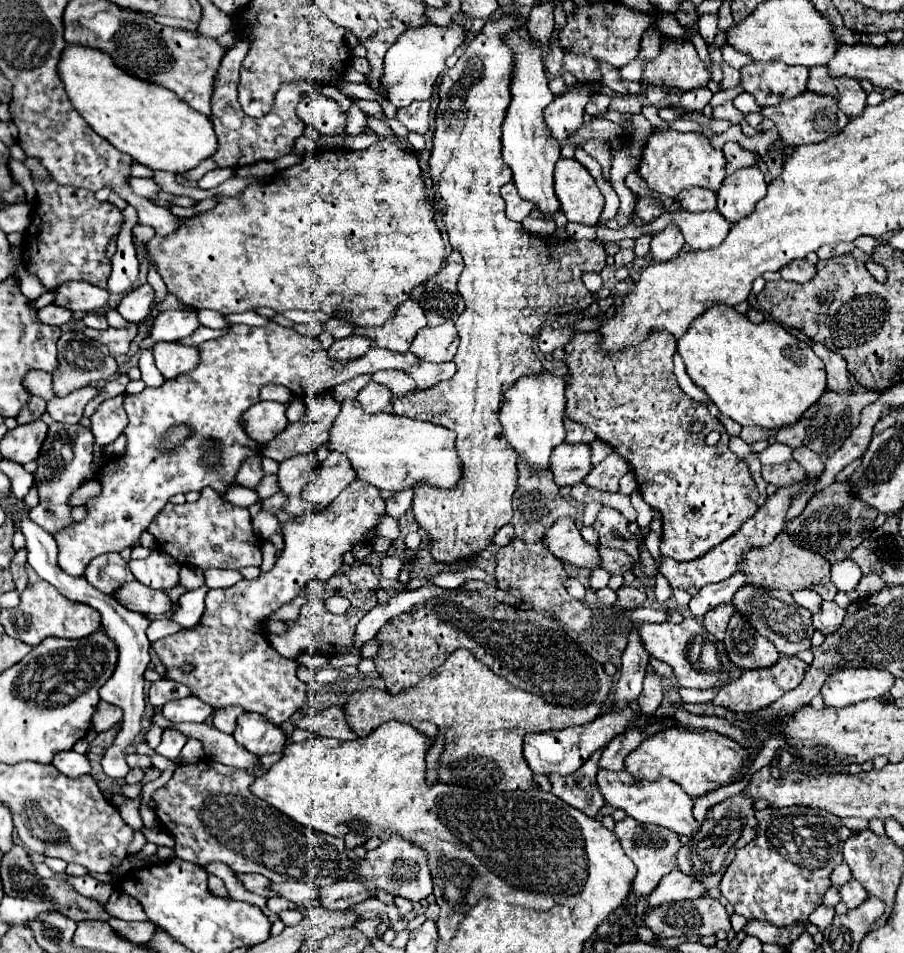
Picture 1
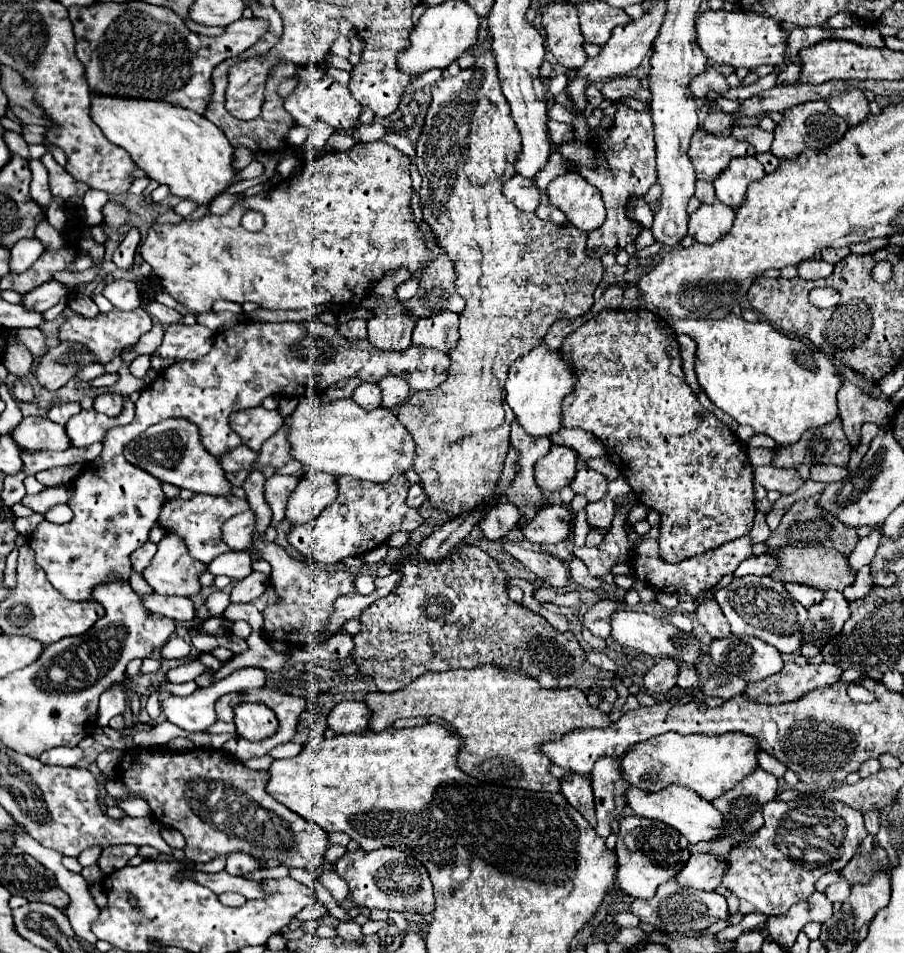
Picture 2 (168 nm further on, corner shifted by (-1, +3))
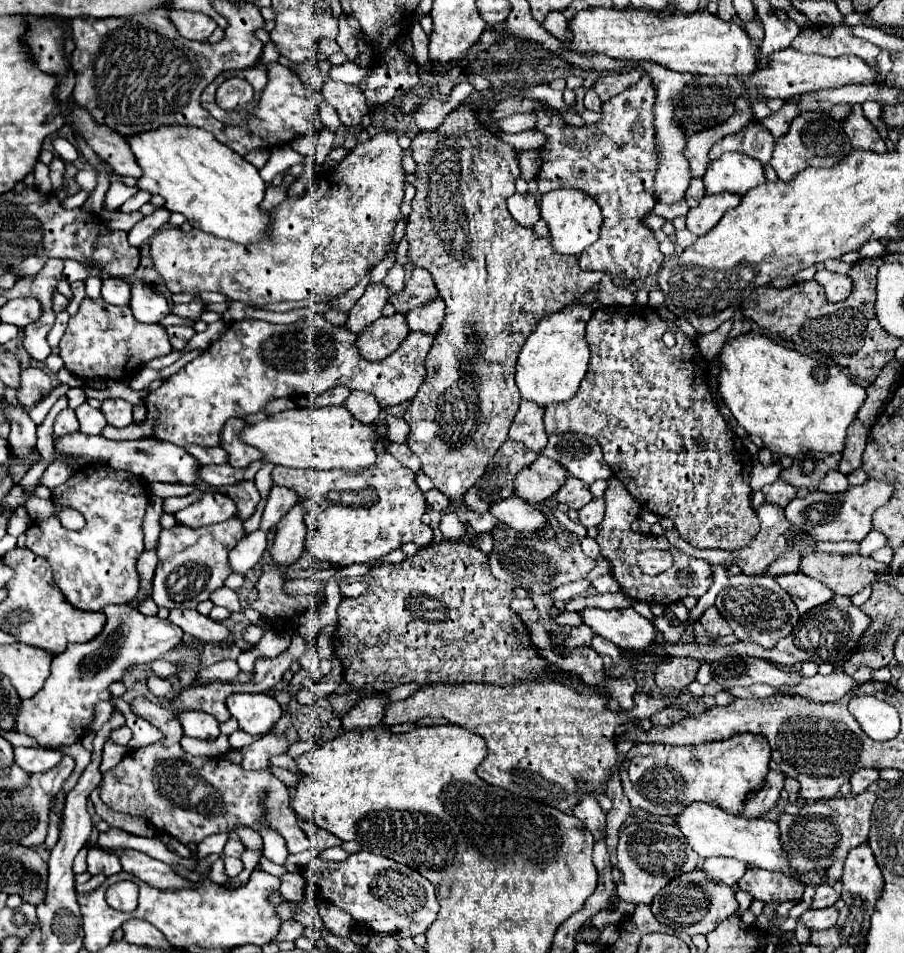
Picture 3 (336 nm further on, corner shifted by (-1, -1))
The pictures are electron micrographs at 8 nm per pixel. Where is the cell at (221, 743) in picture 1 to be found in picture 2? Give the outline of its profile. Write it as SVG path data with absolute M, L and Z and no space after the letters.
M263 755L263 757L253 757L253 759L245 759L243 765L247 769L269 769L269 765L273 763L271 755Z

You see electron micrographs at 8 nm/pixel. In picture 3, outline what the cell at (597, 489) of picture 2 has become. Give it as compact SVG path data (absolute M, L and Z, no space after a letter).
M567 477L565 485L553 495L553 499L557 503L569 505L571 509L581 509L583 505L589 503L589 495L591 495L591 491L583 481L577 481L575 477Z

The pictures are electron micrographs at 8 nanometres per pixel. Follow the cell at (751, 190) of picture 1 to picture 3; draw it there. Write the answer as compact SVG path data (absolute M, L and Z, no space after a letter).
M725 153L711 161L703 175L703 183L707 193L731 191L745 195L749 189L765 183L763 165L749 155L745 157L745 153Z

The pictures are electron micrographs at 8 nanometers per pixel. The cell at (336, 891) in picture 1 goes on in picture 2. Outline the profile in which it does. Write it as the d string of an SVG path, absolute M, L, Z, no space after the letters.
M313 901L311 905L307 905L297 917L299 921L315 921L319 917L323 917L327 913L327 907L321 903L321 901Z

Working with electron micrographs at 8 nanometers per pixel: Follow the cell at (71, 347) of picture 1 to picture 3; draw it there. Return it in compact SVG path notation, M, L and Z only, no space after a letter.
M29 367L21 371L21 385L17 389L17 399L23 407L29 409L37 405L43 397L47 397L51 389L53 385L49 373L45 373L39 367Z

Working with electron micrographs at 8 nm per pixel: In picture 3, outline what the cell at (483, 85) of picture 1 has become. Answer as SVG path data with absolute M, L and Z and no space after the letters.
M469 105L465 107L459 107L455 111L449 113L447 121L437 129L437 131L421 131L413 143L411 143L411 151L413 151L413 159L417 163L417 169L415 169L415 197L411 201L411 215L409 215L409 221L407 221L407 229L405 229L405 237L409 241L409 253L407 253L407 259L415 265L415 267L423 267L427 269L431 275L433 275L433 281L437 285L437 291L439 291L439 297L445 301L447 309L445 309L445 319L441 323L441 329L437 331L437 337L433 341L433 347L431 351L427 353L425 357L425 371L427 371L427 377L425 381L421 383L417 395L411 399L403 419L409 423L411 431L409 431L409 437L407 437L407 445L413 453L419 455L421 459L421 471L435 483L435 487L447 495L451 501L455 499L461 499L469 487L475 485L475 481L481 477L481 473L485 473L487 469L487 463L491 459L493 453L497 453L497 449L503 445L503 441L507 439L507 431L513 422L515 413L519 409L519 403L521 403L521 393L515 385L515 365L517 365L517 357L519 357L519 351L525 343L525 339L529 337L529 333L535 329L535 325L547 317L547 315L553 315L557 311L561 311L563 307L567 305L573 305L573 303L579 303L581 297L591 291L591 287L595 287L595 283L599 281L599 273L585 273L581 271L579 263L577 263L577 257L561 257L559 253L553 253L553 247L549 245L549 237L545 239L539 239L533 229L523 229L519 225L515 225L515 221L509 217L509 211L507 211L507 197L515 193L515 181L519 179L519 165L517 165L517 153L513 147L509 147L507 143L503 143L497 135L489 133L477 119L475 119L475 113L471 111Z

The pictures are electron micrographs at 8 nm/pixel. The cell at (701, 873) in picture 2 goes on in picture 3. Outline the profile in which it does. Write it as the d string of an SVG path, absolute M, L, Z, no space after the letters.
M709 857L709 859L705 859L703 869L707 871L709 877L713 877L717 881L725 881L727 885L733 887L745 875L749 865L745 865L743 861L733 861L733 859L725 859L725 857Z

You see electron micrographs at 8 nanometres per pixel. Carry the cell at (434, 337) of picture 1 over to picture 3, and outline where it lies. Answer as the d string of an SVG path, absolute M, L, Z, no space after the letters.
M437 297L437 299L429 301L429 303L423 305L423 307L411 309L405 317L407 317L409 329L421 329L423 333L435 335L437 329L441 327L443 317L445 317L445 303Z

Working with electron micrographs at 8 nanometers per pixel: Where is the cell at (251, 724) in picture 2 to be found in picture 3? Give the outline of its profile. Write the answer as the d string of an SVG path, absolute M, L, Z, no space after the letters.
M231 693L227 697L231 715L239 721L239 729L251 735L265 735L281 717L279 703L269 695Z

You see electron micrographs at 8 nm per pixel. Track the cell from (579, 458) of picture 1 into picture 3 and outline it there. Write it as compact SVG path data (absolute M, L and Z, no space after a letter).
M539 455L537 461L521 469L515 477L513 491L517 497L529 503L539 503L549 499L567 479L565 469L557 465L557 461L549 461L549 457Z

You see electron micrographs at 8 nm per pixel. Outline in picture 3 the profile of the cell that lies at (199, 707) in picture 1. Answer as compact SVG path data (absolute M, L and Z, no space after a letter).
M181 713L177 715L177 719L181 721L185 735L193 737L193 739L217 739L219 733L219 722L207 713Z

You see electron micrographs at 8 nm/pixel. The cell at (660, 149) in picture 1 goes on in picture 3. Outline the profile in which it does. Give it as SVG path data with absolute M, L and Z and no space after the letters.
M755 119L749 125L745 125L741 131L719 139L713 145L709 157L713 161L727 151L739 151L739 153L745 153L749 157L759 159L761 163L769 163L771 153L773 153L773 145L775 145L775 139L769 133L769 129Z

